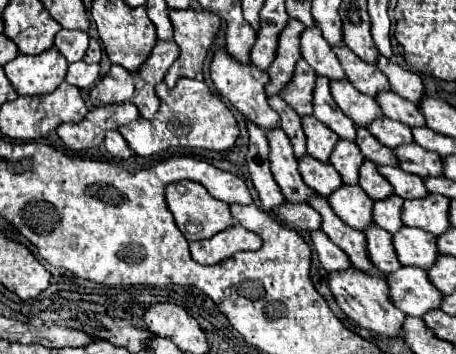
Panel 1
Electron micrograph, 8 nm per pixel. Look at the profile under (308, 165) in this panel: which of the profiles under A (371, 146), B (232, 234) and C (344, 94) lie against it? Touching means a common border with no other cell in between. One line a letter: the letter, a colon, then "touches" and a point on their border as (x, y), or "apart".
A: apart
B: apart
C: apart

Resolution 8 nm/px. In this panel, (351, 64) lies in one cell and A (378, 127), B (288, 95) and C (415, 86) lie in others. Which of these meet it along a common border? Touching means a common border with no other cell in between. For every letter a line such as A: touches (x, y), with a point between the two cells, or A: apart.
A: apart
B: apart
C: touches (385, 76)

